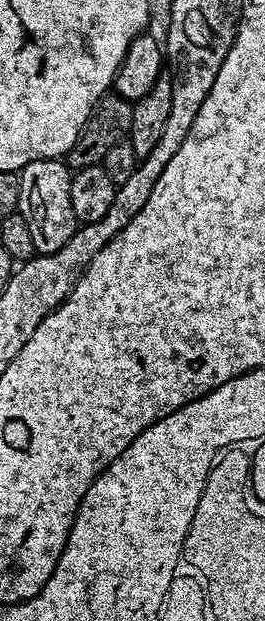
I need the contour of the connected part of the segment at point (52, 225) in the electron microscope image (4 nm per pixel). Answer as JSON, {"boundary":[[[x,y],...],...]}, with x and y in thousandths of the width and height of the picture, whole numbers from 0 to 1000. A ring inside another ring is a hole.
{"boundary":[[[230,256],[140,258],[106,261],[72,282],[75,293],[75,340],[106,357],[106,370],[121,370],[121,390],[132,407],[170,409],[226,403],[302,357],[272,338],[272,277]]]}

